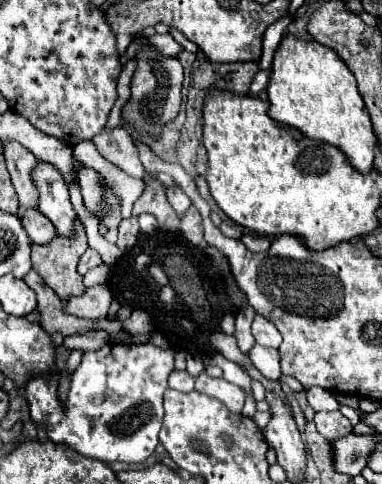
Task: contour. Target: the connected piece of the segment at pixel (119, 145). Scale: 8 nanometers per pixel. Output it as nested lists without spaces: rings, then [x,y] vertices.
[[[116,126],[112,130],[104,128],[100,134],[96,134],[92,138],[92,142],[98,148],[98,152],[106,160],[116,164],[120,170],[124,170],[126,174],[140,178],[140,180],[146,178],[146,170],[144,170],[142,162],[138,160],[138,152],[134,148],[134,142],[122,126]]]

